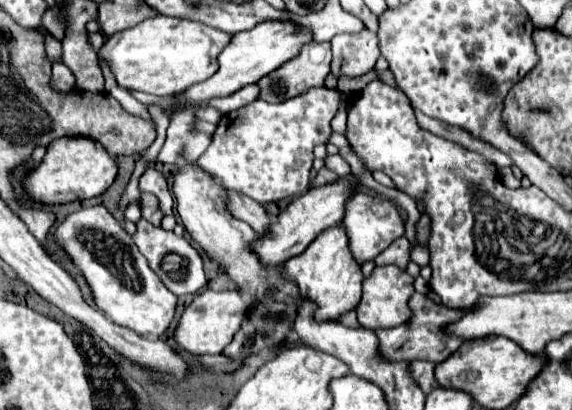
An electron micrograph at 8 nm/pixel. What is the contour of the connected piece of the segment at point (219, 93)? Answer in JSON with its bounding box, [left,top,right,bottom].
[183,21,313,105]

